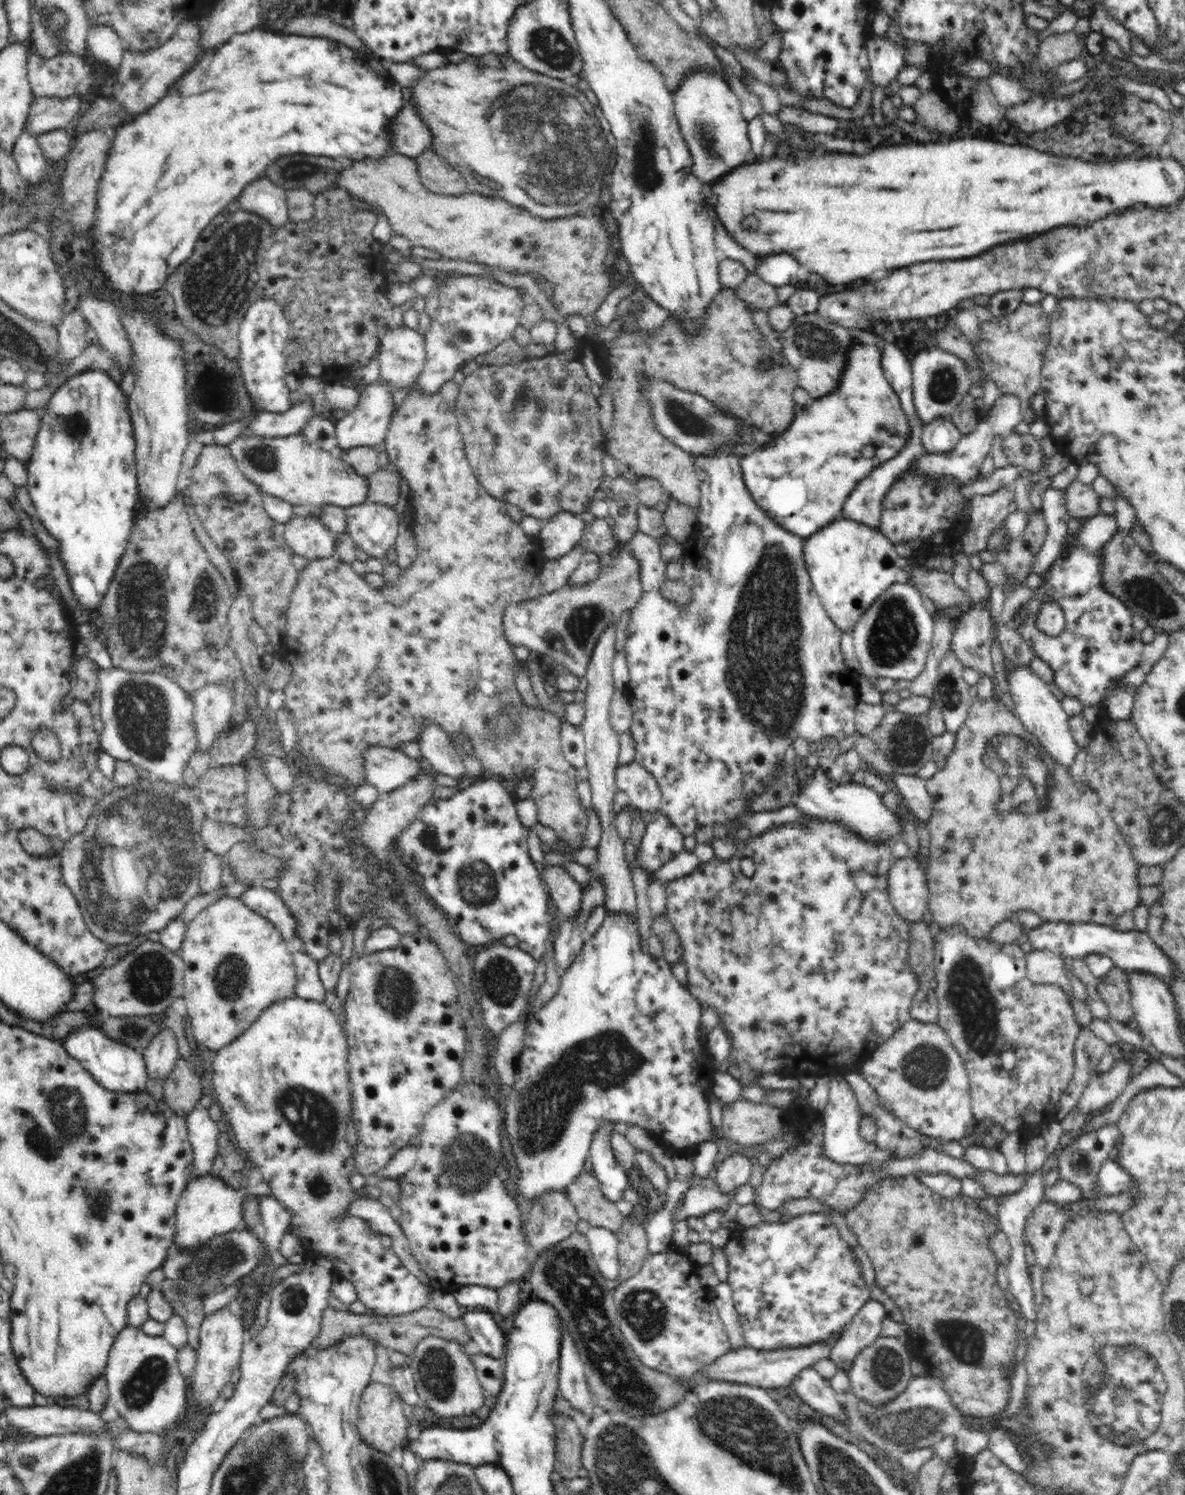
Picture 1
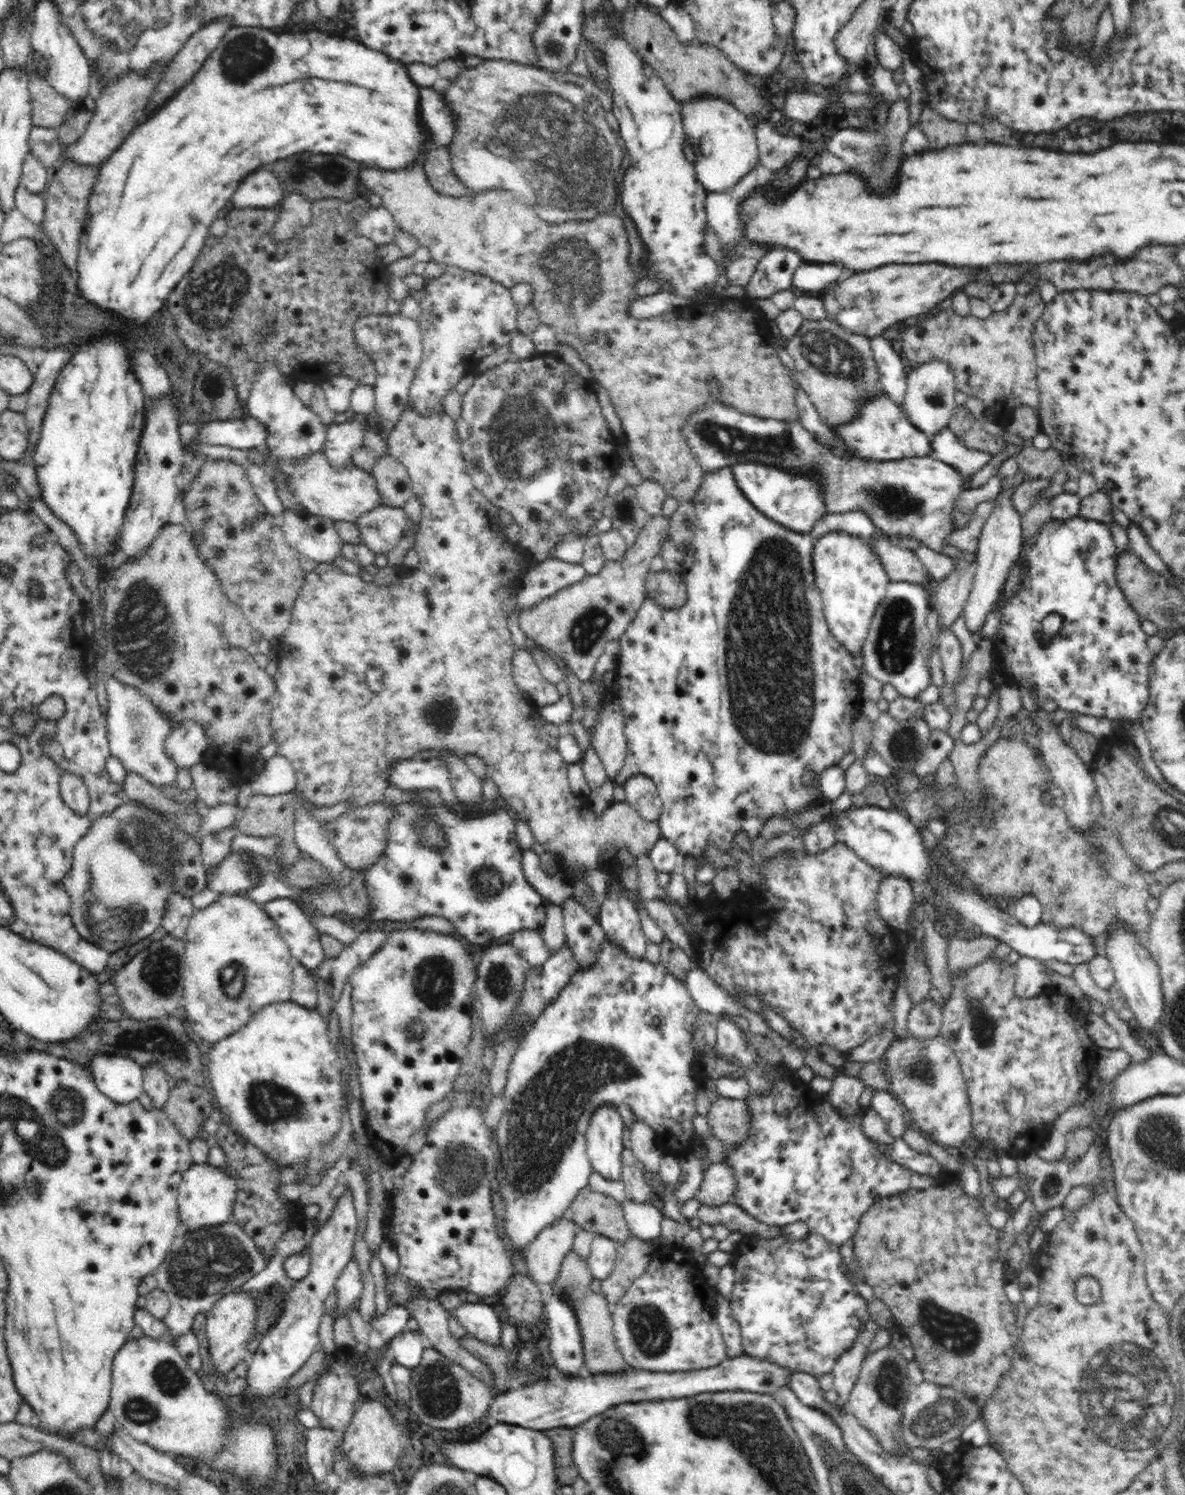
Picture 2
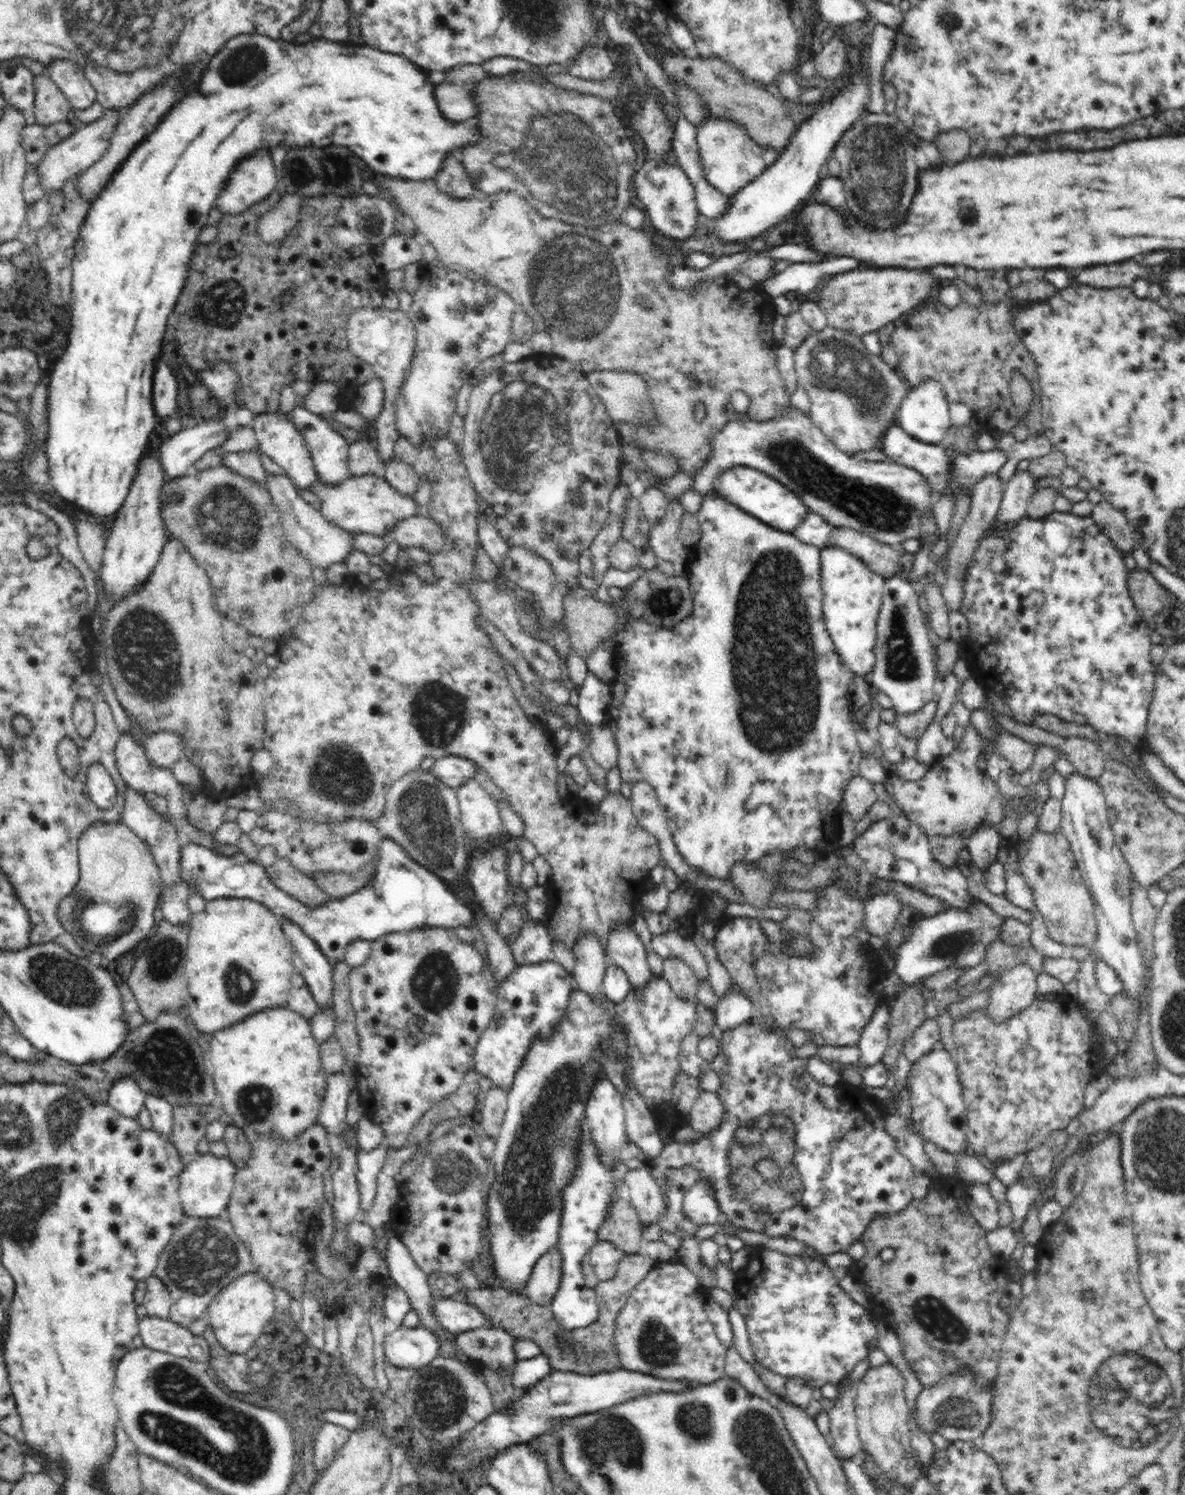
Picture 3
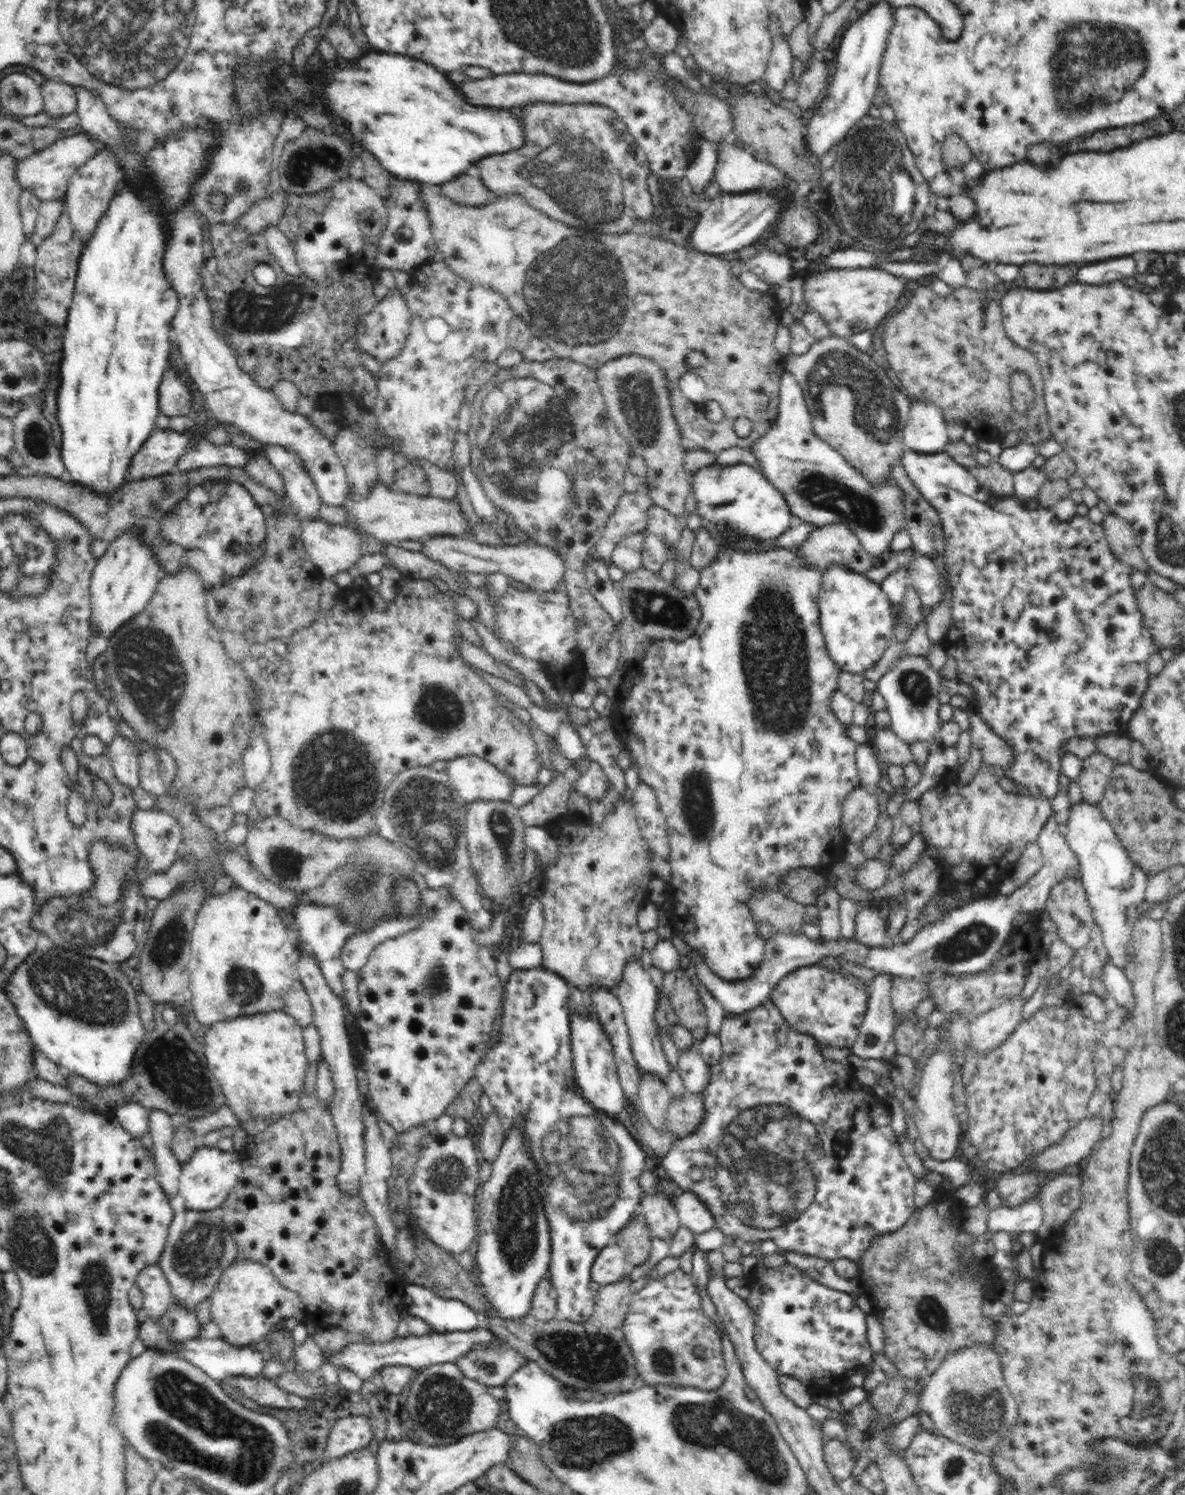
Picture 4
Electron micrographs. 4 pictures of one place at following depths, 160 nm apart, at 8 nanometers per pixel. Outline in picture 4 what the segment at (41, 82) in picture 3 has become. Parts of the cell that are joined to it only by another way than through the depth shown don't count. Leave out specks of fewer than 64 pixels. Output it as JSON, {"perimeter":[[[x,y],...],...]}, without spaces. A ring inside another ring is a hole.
{"perimeter":[[[46,78],[41,84],[43,112],[50,117],[66,116],[77,112],[77,100],[74,87],[56,78]]]}

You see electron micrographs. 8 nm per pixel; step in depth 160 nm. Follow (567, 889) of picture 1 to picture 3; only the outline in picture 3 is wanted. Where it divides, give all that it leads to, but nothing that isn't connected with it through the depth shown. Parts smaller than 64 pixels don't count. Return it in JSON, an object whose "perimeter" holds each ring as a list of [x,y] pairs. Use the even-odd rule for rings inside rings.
{"perimeter":[[[587,933],[581,935],[574,944],[572,953],[575,960],[572,977],[577,982],[576,987],[595,1000],[600,1000],[605,996],[602,992],[602,980],[609,964],[602,943],[598,941],[596,935]]]}

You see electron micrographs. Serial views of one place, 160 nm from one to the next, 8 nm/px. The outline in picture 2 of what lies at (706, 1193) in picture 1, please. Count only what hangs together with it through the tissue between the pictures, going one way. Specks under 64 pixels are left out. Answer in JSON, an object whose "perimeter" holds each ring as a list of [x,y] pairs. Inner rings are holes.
{"perimeter":[[[729,1201],[720,1206],[698,1206],[698,1214],[702,1223],[716,1226],[722,1224],[730,1232],[740,1232],[740,1234],[751,1234],[755,1238],[778,1238],[782,1234],[781,1227],[768,1226],[746,1212],[742,1207]]]}

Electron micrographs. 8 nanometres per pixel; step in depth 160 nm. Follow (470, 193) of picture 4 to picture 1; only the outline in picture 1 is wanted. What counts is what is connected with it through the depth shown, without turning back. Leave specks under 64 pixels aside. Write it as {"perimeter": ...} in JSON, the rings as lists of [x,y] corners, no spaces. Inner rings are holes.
{"perimeter":[[[434,149],[424,150],[415,161],[422,185],[433,194],[458,196],[469,192],[467,182],[459,169],[450,166]]]}

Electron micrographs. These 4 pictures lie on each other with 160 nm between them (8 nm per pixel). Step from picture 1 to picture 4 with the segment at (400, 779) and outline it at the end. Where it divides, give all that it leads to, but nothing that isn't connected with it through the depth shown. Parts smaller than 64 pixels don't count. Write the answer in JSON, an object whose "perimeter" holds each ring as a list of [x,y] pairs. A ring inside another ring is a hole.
{"perimeter":[[[466,755],[446,761],[447,780],[462,794],[464,802],[500,800],[508,802],[516,781],[478,755]]]}

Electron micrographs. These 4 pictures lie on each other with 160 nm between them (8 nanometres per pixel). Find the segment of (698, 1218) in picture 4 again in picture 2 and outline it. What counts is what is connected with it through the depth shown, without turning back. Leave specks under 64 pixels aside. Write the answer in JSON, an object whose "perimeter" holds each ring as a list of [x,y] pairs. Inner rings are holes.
{"perimeter":[[[710,1163],[693,1200],[700,1205],[720,1206],[732,1200],[736,1190],[733,1168],[724,1163]]]}

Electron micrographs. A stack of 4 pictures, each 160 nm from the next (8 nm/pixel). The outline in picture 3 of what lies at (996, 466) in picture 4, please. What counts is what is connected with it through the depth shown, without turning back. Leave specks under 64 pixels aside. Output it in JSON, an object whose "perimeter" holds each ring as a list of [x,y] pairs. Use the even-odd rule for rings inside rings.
{"perimeter":[[[986,475],[980,478],[971,490],[971,505],[963,524],[959,528],[959,535],[952,542],[951,549],[947,554],[947,573],[942,576],[940,589],[942,597],[948,605],[948,610],[959,610],[963,597],[963,584],[966,582],[964,573],[967,566],[972,562],[974,552],[978,548],[978,542],[984,538],[984,534],[990,530],[998,512],[999,503],[1002,502],[1005,483],[1002,483],[999,476]]]}

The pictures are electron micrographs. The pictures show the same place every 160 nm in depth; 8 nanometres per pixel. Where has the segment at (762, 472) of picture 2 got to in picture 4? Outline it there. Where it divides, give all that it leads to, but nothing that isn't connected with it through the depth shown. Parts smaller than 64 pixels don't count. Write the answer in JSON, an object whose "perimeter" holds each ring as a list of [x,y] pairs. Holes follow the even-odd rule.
{"perimeter":[[[718,463],[702,467],[691,475],[691,489],[697,502],[698,516],[701,518],[702,528],[709,533],[719,531],[734,531],[742,539],[750,541],[770,541],[785,534],[790,526],[792,513],[784,495],[768,480],[760,470],[754,469],[746,464],[732,464],[732,466],[722,466]]]}

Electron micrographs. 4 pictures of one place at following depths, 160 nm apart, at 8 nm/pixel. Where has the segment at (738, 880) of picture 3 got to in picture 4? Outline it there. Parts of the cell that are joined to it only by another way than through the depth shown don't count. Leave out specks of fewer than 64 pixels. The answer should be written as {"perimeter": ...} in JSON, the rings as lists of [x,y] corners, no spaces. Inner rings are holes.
{"perimeter":[[[777,889],[756,890],[748,902],[757,931],[764,940],[781,931],[802,928],[804,905],[787,898]]]}

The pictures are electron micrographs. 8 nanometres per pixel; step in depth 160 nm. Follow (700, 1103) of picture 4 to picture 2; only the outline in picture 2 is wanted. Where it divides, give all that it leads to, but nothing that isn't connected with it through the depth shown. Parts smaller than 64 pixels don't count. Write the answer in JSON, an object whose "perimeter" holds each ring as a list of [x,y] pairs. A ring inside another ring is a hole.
{"perimeter":[[[718,1096],[705,1117],[713,1136],[729,1146],[745,1142],[749,1137],[751,1114],[742,1099]]]}

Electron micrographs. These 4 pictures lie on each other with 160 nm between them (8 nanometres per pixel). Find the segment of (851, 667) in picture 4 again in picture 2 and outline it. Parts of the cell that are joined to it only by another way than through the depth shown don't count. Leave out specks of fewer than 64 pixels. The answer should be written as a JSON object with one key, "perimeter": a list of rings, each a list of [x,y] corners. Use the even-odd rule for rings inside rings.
{"perimeter":[[[835,531],[816,540],[812,566],[830,632],[846,651],[852,655],[861,654],[871,620],[891,581],[881,560],[863,538]]]}

